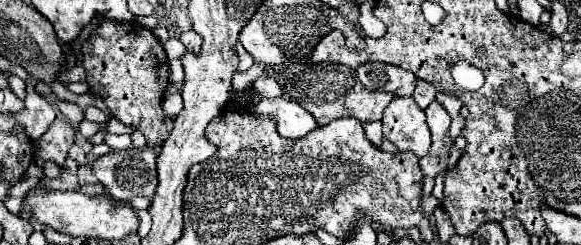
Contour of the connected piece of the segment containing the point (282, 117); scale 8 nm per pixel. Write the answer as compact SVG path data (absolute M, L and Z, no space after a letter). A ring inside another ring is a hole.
M248 85L250 101L244 105L244 111L254 117L270 117L276 121L280 137L300 139L318 127L316 119L298 103L284 97L264 97L254 85Z

